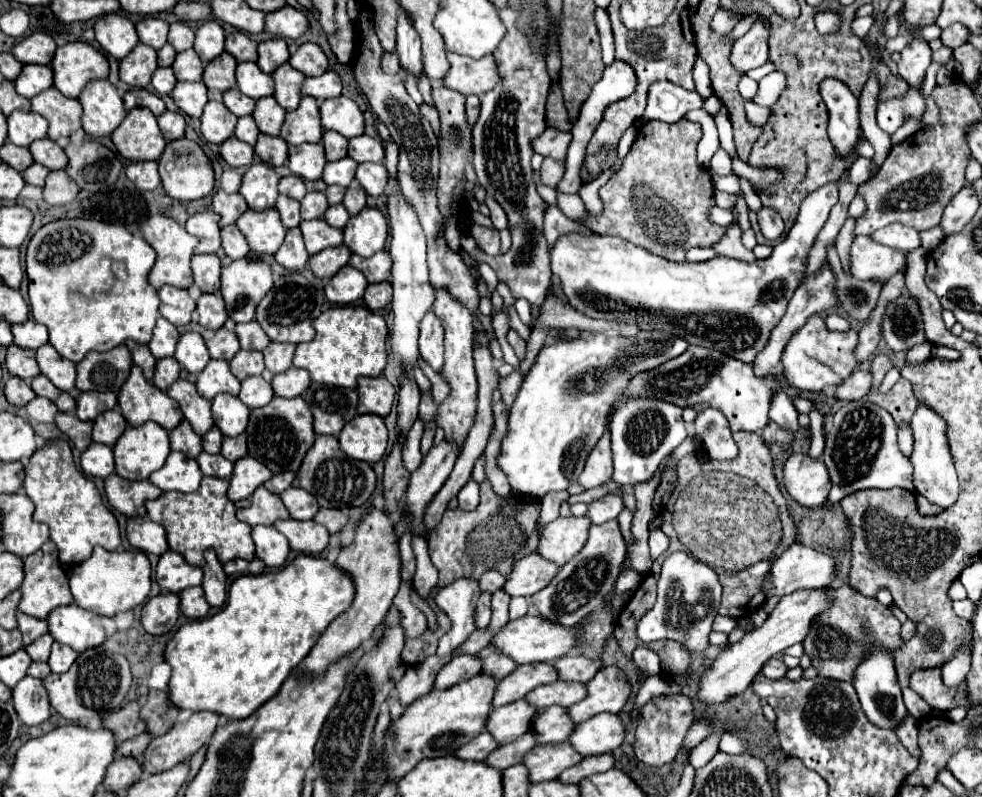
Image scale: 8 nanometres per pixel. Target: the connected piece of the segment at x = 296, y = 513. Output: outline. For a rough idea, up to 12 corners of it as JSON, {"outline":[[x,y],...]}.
{"outline":[[289,487],[281,499],[291,517],[309,521],[317,499],[301,487]]}

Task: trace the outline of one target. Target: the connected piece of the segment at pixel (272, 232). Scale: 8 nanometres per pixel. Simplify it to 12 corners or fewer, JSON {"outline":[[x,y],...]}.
{"outline":[[247,209],[237,227],[251,251],[275,255],[287,233],[275,209]]}

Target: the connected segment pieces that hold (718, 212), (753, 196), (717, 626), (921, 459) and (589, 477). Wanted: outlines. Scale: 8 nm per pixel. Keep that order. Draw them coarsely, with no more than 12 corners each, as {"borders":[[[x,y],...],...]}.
{"borders":[[[714,206],[710,220],[720,226],[732,223],[732,213]],[[739,177],[739,185],[745,193],[749,209],[759,211],[761,201],[751,189],[745,177]],[[717,615],[712,629],[730,634],[736,619]],[[919,405],[911,429],[915,489],[947,509],[957,473],[945,421]],[[609,431],[587,457],[579,485],[603,485],[613,475]]]}

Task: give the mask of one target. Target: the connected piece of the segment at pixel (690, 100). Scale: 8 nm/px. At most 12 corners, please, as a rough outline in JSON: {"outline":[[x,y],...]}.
{"outline":[[669,81],[649,87],[637,127],[653,119],[677,123],[703,107],[695,91]]}

